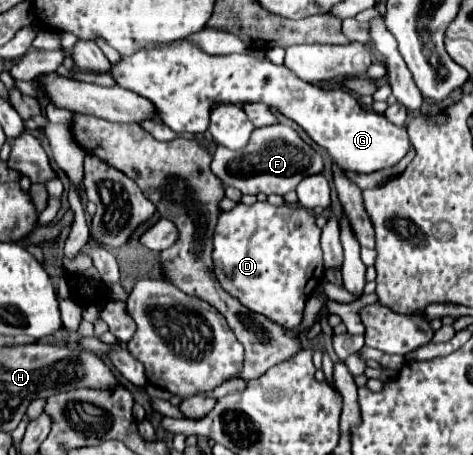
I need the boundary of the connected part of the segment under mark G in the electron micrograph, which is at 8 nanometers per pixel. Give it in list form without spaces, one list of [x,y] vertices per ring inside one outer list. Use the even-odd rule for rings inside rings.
[[[188,39],[166,43],[158,49],[142,49],[142,53],[136,53],[134,57],[122,57],[120,63],[112,65],[110,75],[118,81],[120,87],[130,89],[142,97],[146,97],[164,125],[168,125],[176,133],[204,133],[209,126],[210,111],[220,103],[264,103],[270,109],[280,111],[284,117],[300,125],[306,135],[320,145],[334,165],[338,165],[344,171],[358,171],[358,173],[374,173],[380,169],[388,169],[398,165],[404,155],[410,151],[412,143],[408,139],[408,133],[404,127],[398,127],[390,123],[384,115],[366,109],[360,105],[360,101],[342,89],[320,89],[312,83],[300,81],[288,67],[274,65],[266,53],[262,57],[256,57],[252,49],[246,49],[244,53],[234,55],[208,55],[198,45],[194,45]]]

